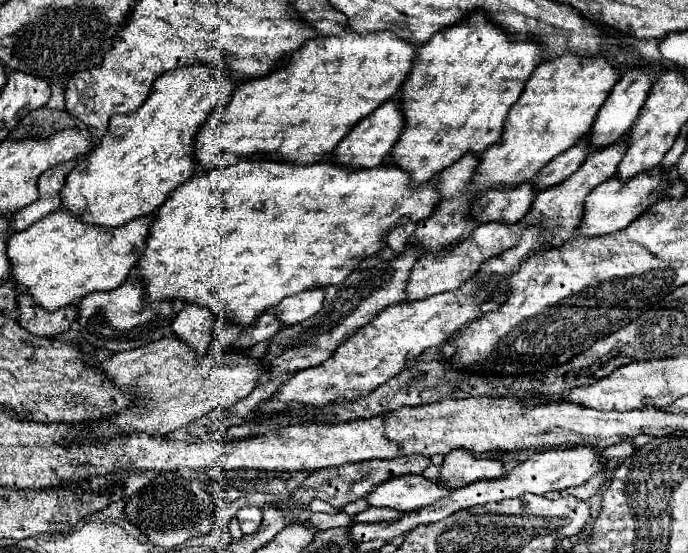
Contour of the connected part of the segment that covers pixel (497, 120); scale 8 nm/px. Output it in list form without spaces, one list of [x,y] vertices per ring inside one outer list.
[[[475,11],[471,19],[435,33],[431,41],[421,45],[415,65],[399,91],[405,129],[391,151],[391,159],[411,171],[413,183],[425,183],[467,151],[483,153],[499,141],[503,117],[523,93],[527,77],[541,63],[541,53],[543,43],[517,39],[487,19],[483,11]]]

